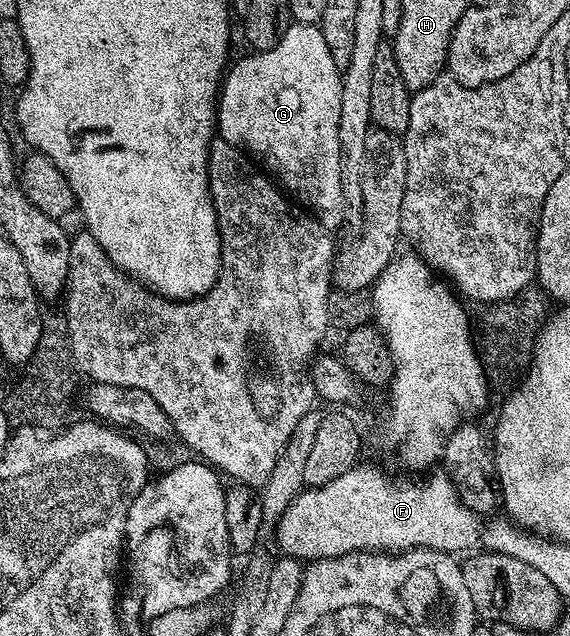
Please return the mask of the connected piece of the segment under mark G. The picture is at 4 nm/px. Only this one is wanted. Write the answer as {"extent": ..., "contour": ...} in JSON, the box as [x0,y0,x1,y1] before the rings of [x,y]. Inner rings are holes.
{"extent":[216,22,346,230],"contour":[[[293,22],[286,34],[282,34],[282,42],[278,42],[278,46],[265,52],[253,51],[248,55],[252,56],[242,57],[237,64],[235,61],[227,69],[222,81],[216,110],[219,139],[255,158],[269,173],[276,172],[275,179],[320,221],[323,228],[336,230],[340,216],[342,220],[346,212],[342,198],[338,142],[338,110],[342,110],[342,70],[334,62],[334,58],[330,58],[322,30],[315,24]]]}

